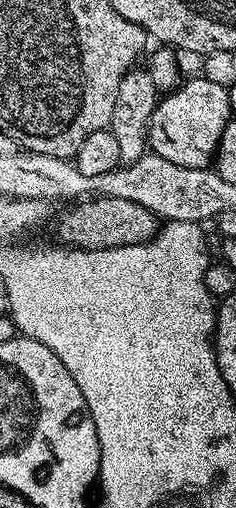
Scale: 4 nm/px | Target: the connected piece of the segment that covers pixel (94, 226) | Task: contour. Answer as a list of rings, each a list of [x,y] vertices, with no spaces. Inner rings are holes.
[[[91,196],[71,204],[58,217],[58,237],[63,246],[78,251],[88,249],[115,249],[125,245],[139,245],[153,241],[160,228],[159,218],[140,203],[128,203],[128,199]],[[74,205],[74,206],[73,206]]]

